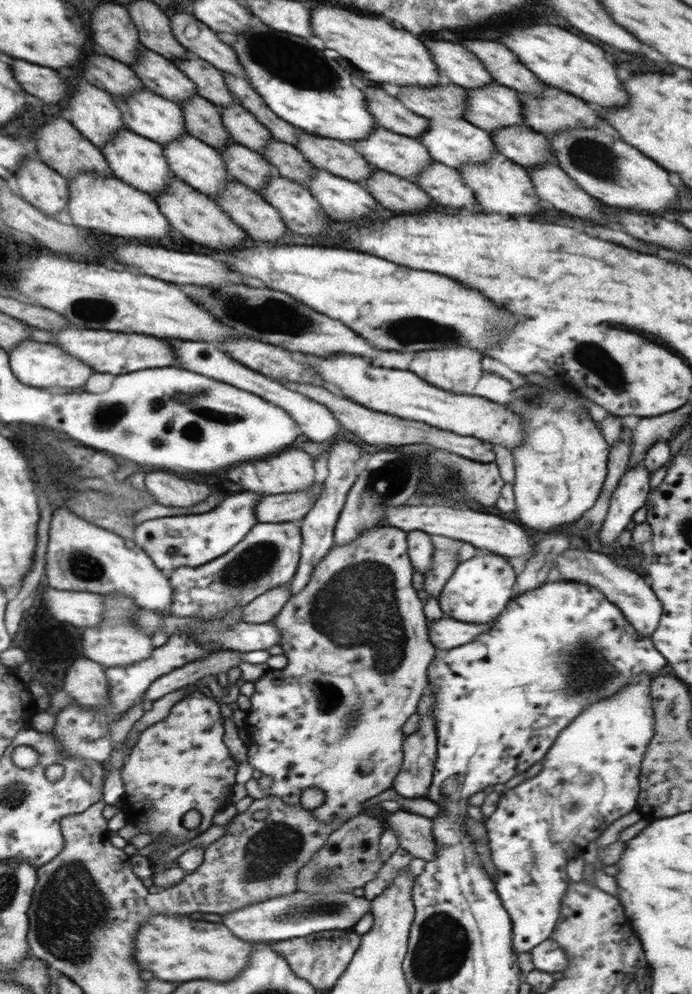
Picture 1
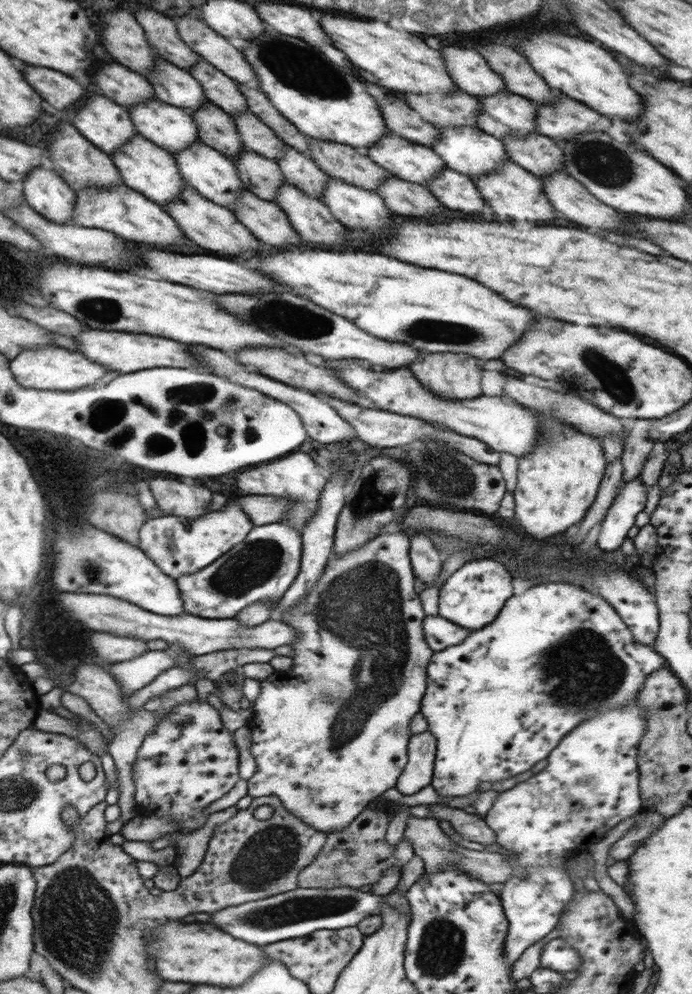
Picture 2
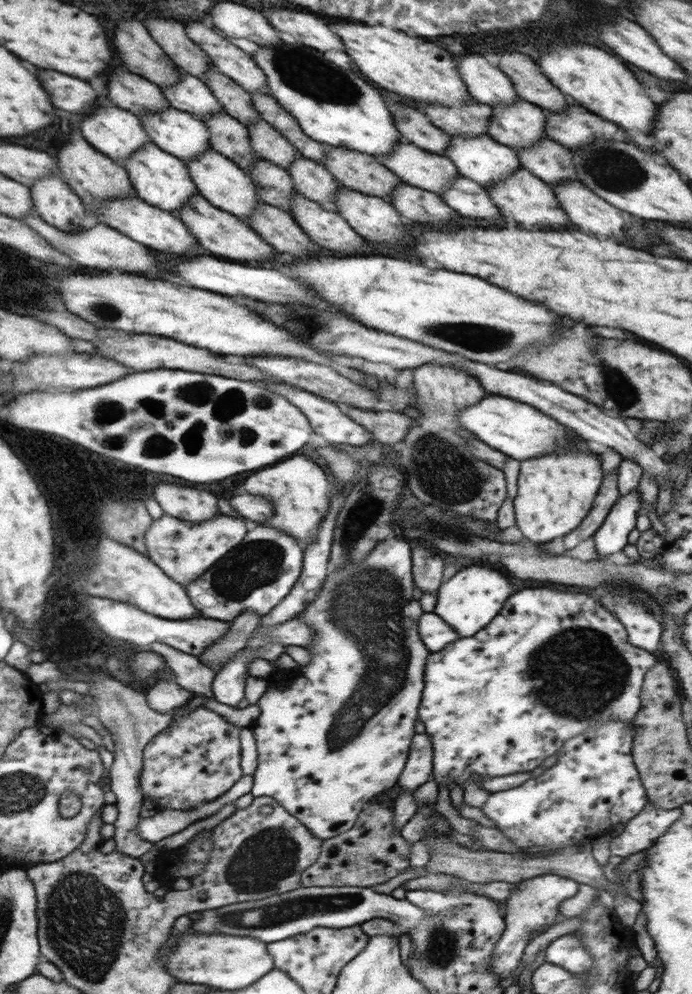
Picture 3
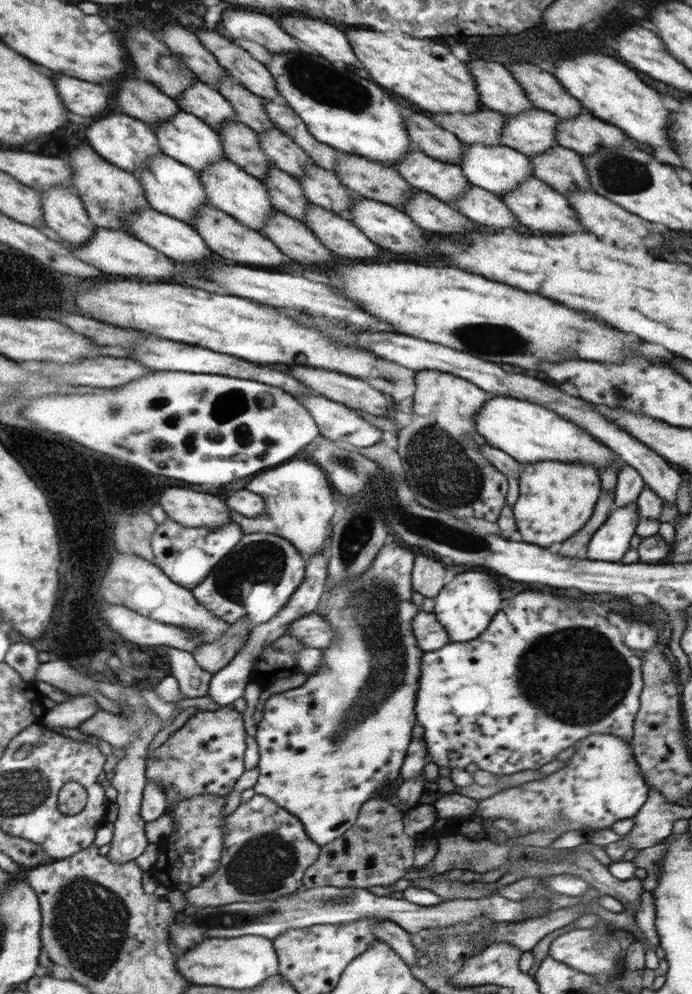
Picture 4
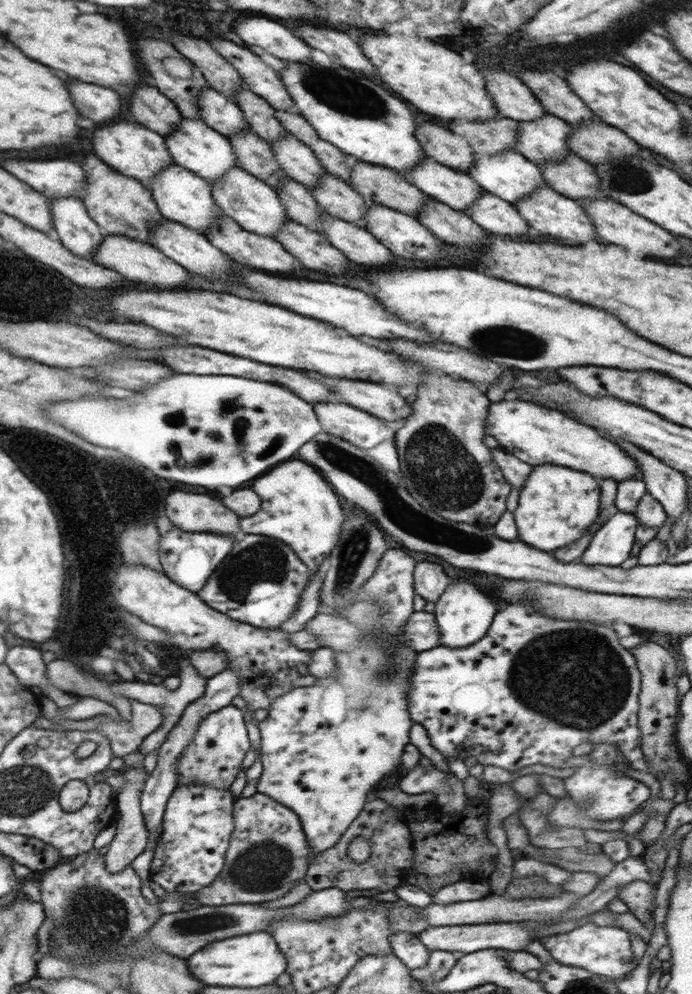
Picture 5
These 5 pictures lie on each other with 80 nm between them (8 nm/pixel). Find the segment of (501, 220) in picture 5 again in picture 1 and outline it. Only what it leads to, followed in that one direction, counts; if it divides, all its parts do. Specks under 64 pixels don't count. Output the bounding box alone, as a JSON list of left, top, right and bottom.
[412,161,478,210]

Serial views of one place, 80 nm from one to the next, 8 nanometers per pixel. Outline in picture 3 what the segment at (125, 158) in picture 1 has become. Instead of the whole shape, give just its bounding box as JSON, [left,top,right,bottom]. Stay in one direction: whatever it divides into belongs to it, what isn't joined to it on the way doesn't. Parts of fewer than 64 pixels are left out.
[122,142,198,213]

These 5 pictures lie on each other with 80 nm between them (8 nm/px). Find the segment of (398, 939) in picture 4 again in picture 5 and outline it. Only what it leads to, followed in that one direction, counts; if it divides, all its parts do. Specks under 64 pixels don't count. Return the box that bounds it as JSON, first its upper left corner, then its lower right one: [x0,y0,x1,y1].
[388,931,430,968]

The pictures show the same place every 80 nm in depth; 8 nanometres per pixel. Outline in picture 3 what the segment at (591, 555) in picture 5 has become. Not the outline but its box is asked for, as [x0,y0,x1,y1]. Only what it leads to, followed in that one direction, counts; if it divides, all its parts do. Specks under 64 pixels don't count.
[593,489,643,557]

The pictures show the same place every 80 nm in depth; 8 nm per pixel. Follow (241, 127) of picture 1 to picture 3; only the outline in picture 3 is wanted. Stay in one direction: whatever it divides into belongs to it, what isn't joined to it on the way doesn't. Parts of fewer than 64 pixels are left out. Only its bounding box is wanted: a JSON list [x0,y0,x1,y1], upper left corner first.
[246,119,300,170]

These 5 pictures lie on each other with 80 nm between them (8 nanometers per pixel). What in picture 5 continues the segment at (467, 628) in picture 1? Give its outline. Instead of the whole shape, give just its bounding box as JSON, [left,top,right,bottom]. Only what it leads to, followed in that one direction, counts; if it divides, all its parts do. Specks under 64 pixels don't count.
[398,611,440,652]

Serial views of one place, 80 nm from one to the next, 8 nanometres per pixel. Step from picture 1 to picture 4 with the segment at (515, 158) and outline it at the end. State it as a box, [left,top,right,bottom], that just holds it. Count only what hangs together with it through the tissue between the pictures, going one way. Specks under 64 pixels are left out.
[529,146,592,195]

